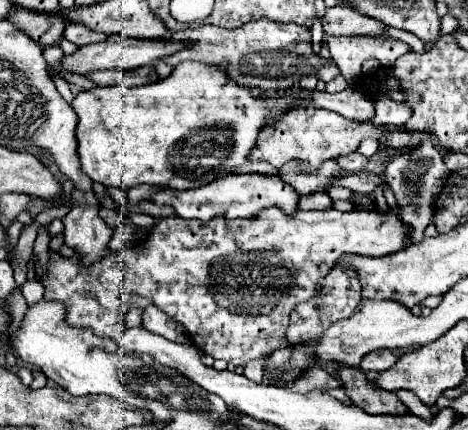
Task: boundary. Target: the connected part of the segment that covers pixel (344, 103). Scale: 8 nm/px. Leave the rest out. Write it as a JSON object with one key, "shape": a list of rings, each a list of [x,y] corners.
{"shape":[[[349,86],[347,90],[343,90],[339,94],[311,90],[311,96],[313,96],[311,102],[315,106],[333,110],[333,112],[341,114],[343,118],[351,118],[355,122],[369,122],[375,114],[375,106],[369,100],[369,96],[355,86]]]}

